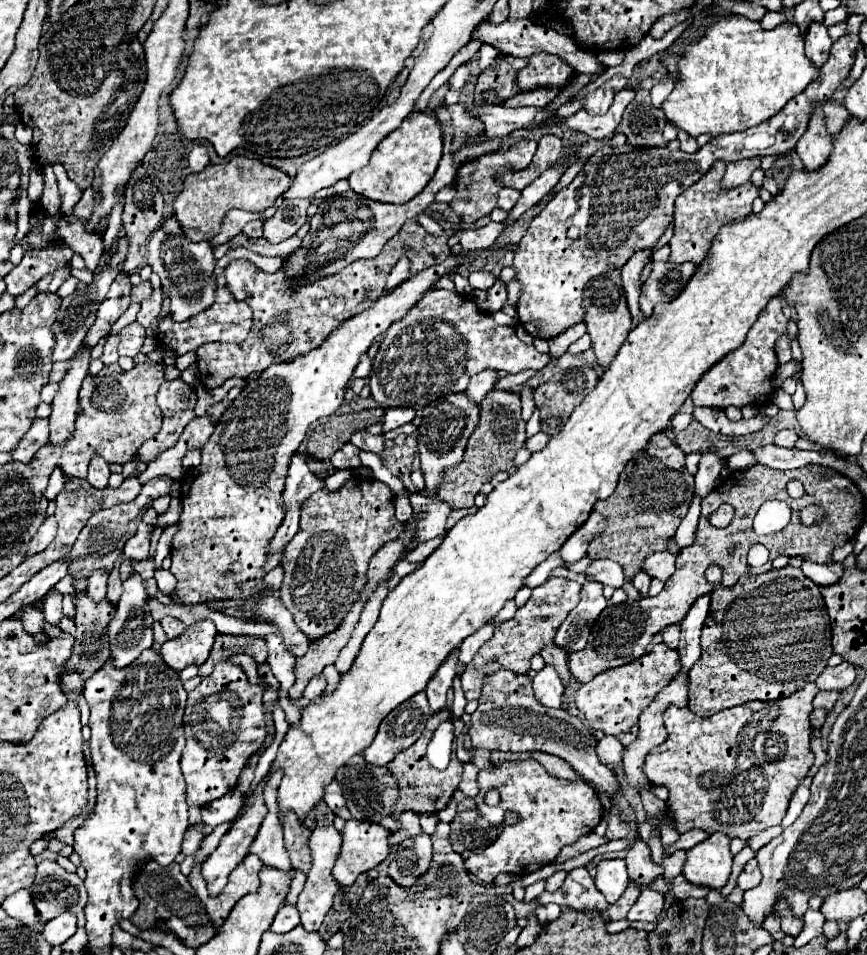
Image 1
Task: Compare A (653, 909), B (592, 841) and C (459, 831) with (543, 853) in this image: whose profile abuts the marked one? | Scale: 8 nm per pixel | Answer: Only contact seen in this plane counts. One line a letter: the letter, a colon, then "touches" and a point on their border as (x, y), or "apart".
A: apart
B: touches (581, 836)
C: touches (493, 840)

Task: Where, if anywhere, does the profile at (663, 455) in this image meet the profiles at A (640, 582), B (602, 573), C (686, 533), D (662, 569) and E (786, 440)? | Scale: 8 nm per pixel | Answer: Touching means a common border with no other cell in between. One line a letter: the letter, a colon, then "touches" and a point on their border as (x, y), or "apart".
A: touches (635, 575)
B: touches (616, 562)
C: touches (683, 516)
D: touches (649, 554)
E: apart

